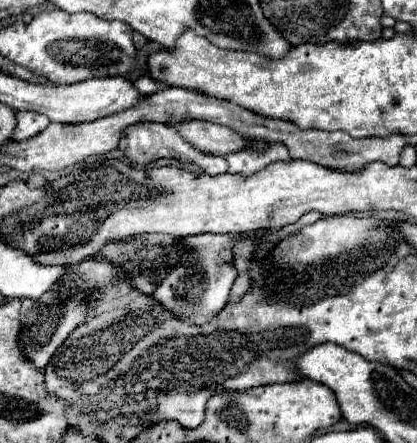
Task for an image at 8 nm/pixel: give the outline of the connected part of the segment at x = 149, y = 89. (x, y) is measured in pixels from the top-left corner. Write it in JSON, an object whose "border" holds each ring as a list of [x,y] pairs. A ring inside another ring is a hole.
{"border":[[[143,76],[143,78],[135,80],[135,88],[137,88],[141,94],[155,94],[155,92],[167,90],[169,84],[163,84],[163,80],[155,80],[155,78],[151,78],[151,76]]]}

